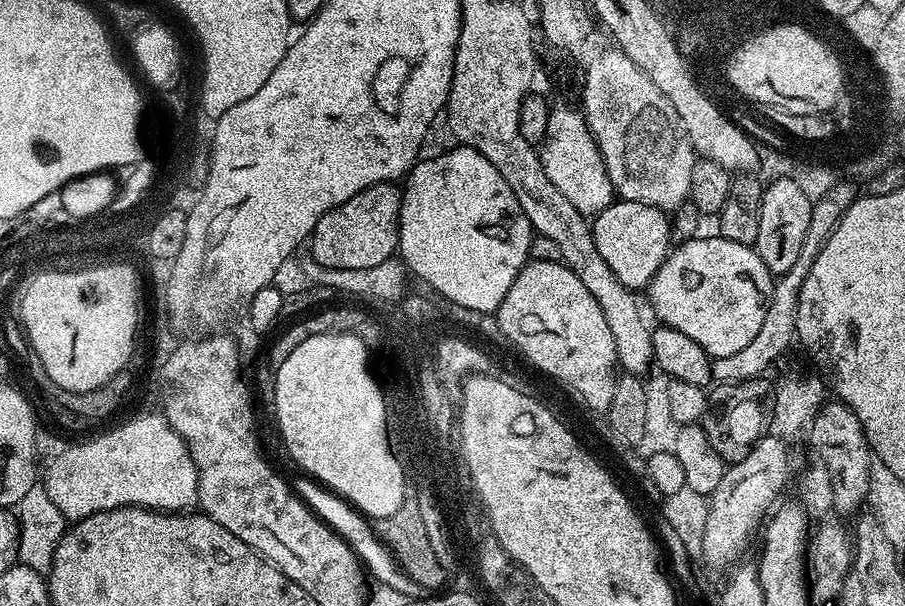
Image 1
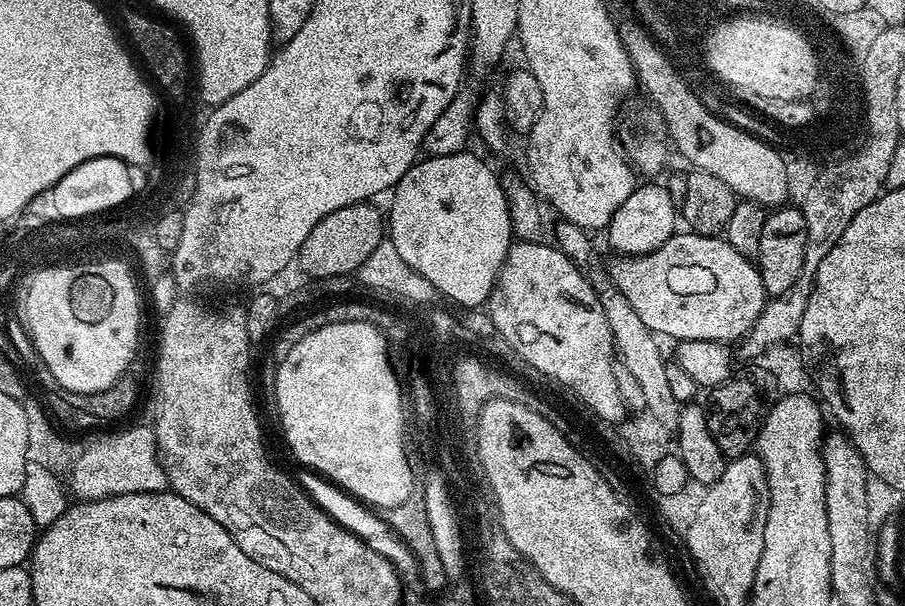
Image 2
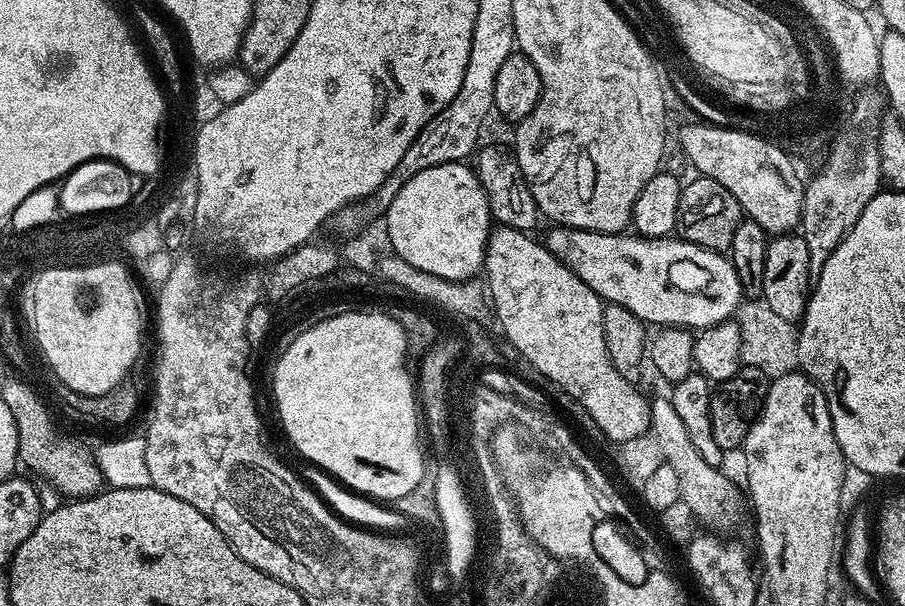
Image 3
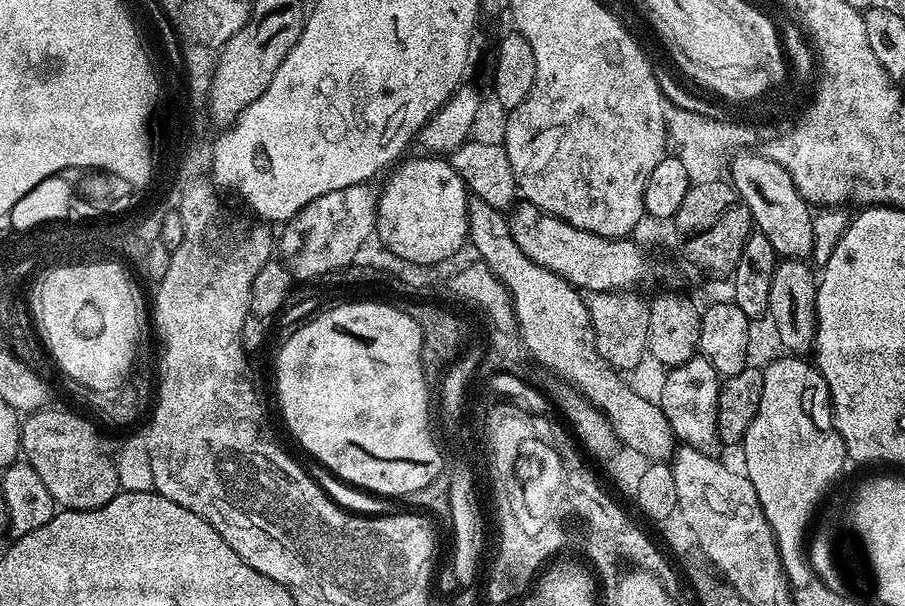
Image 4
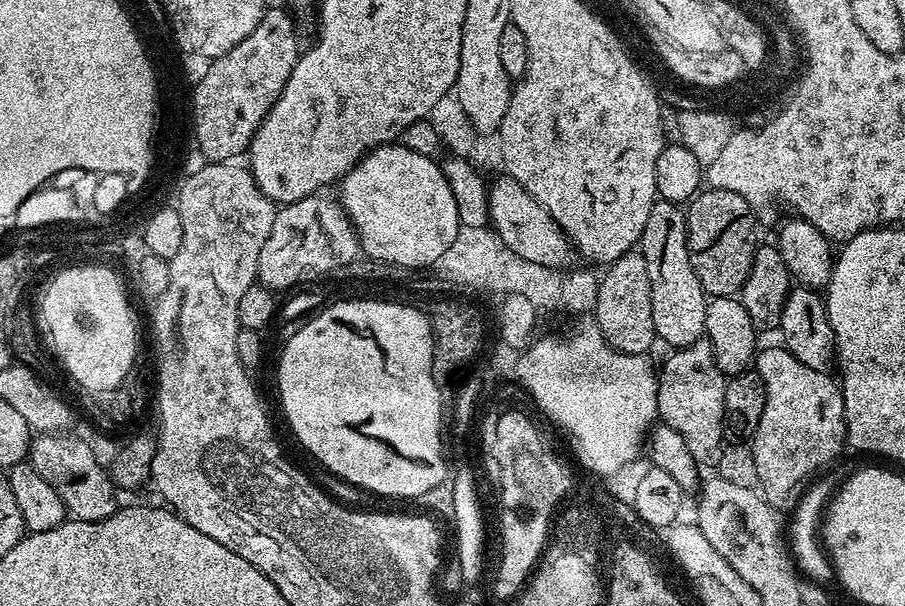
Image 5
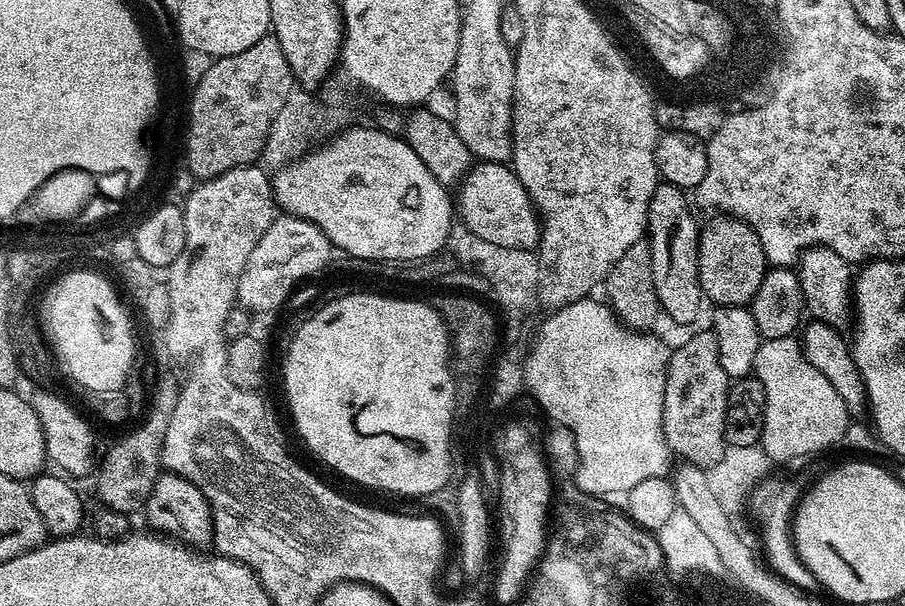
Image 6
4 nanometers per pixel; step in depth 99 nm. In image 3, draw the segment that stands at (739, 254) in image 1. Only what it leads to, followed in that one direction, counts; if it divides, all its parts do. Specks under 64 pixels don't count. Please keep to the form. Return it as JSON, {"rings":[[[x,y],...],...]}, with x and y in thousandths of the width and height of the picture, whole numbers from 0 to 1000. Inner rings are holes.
{"rings":[[[610,373],[599,389],[599,401],[608,413],[608,419],[634,446],[634,452],[639,452],[639,459],[643,459],[643,465],[648,465],[648,472],[652,472],[652,479],[656,479],[664,495],[696,512],[696,518],[710,528],[713,536],[777,545],[799,528],[808,528],[817,517],[823,493],[822,475],[818,470],[808,427],[799,414],[780,411],[752,393],[694,388]]]}

